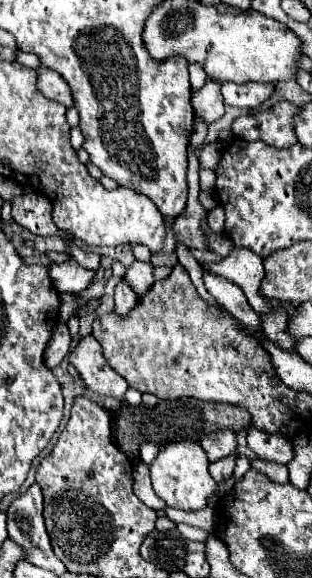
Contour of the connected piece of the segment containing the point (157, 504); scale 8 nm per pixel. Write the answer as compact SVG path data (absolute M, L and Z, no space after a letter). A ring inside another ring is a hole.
M138 474L134 476L134 494L152 510L164 510L166 508L166 502L156 496L156 492L152 490L152 482L150 482L150 476L146 474Z

